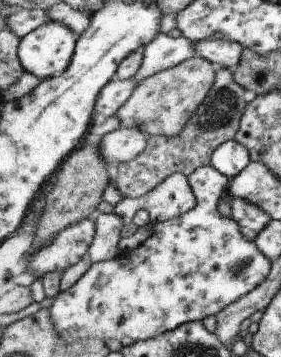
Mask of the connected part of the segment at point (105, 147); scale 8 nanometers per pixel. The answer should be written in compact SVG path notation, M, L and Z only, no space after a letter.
M119 127L102 136L99 141L101 157L116 170L117 165L133 161L148 146L149 135L139 128Z

